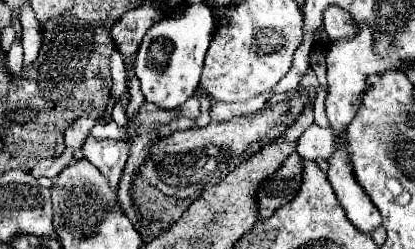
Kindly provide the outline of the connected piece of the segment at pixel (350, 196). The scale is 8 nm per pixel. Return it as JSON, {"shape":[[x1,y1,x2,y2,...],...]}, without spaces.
{"shape":[[339,149,329,163,329,183,343,205,347,219,363,233,373,233,381,225,381,213,367,199,367,193,351,179,351,167,347,167,347,151]]}

